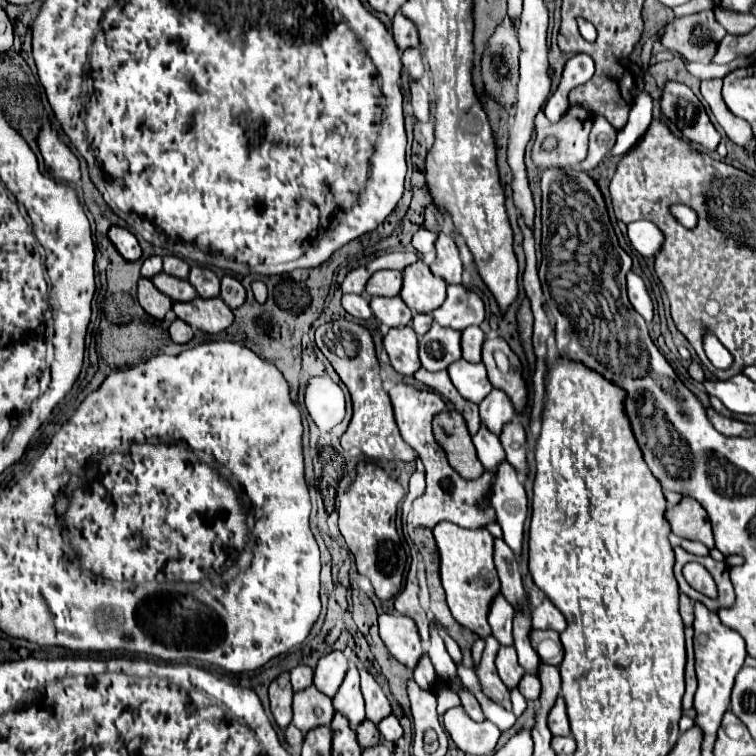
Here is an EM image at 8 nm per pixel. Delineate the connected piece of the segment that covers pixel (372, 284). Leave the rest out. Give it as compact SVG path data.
M378 271L368 279L366 293L370 297L394 297L402 289L402 273L400 271Z

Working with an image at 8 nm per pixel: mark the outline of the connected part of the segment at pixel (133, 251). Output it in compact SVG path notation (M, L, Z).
M112 225L110 231L108 231L108 237L110 241L116 245L116 249L120 251L120 255L126 259L126 261L136 261L140 259L142 255L142 249L138 245L138 239L132 231L120 227L120 225Z

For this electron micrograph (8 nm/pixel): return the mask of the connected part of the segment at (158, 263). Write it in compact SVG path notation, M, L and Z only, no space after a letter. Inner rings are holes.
M158 255L148 257L144 261L144 265L142 265L142 277L148 277L150 279L150 277L154 277L160 271L162 271L162 257L158 257Z

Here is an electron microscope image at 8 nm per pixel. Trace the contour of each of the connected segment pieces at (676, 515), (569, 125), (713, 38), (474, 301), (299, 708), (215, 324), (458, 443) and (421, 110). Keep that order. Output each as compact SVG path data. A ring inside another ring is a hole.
M684 497L678 505L668 507L664 517L670 523L670 529L674 535L678 535L682 539L700 541L708 549L714 547L714 537L712 537L712 527L710 527L708 515L696 499Z
M570 107L566 111L566 115L558 121L558 123L550 123L546 117L544 117L544 111L540 111L534 119L534 131L536 131L536 139L534 139L534 145L532 145L532 161L534 165L538 165L542 171L544 169L550 169L550 167L558 167L558 169L572 169L576 167L580 161L586 159L586 153L588 153L588 133L592 129L592 115L582 109L582 107ZM546 137L556 137L560 141L558 149L552 151L552 153L546 153L542 151L540 143L546 139Z
M700 11L670 21L664 27L660 43L680 53L686 61L710 63L724 35L726 29L714 19L714 11Z
M448 285L448 297L438 309L432 311L432 317L442 327L464 331L466 327L480 325L484 321L484 303L466 287Z
M314 685L308 689L294 693L294 719L292 723L302 731L308 733L314 727L330 725L334 715L332 701L320 693Z
M196 297L194 301L176 301L172 305L172 311L178 319L186 321L194 329L200 329L204 333L220 333L232 325L232 309L220 299L202 299Z
M444 409L442 413L438 413L438 417L434 417L432 429L438 445L446 451L448 463L464 479L476 479L484 473L466 423L456 409Z
M418 81L410 83L410 103L414 109L414 117L420 123L426 123L430 119L430 101L428 101L426 89Z

